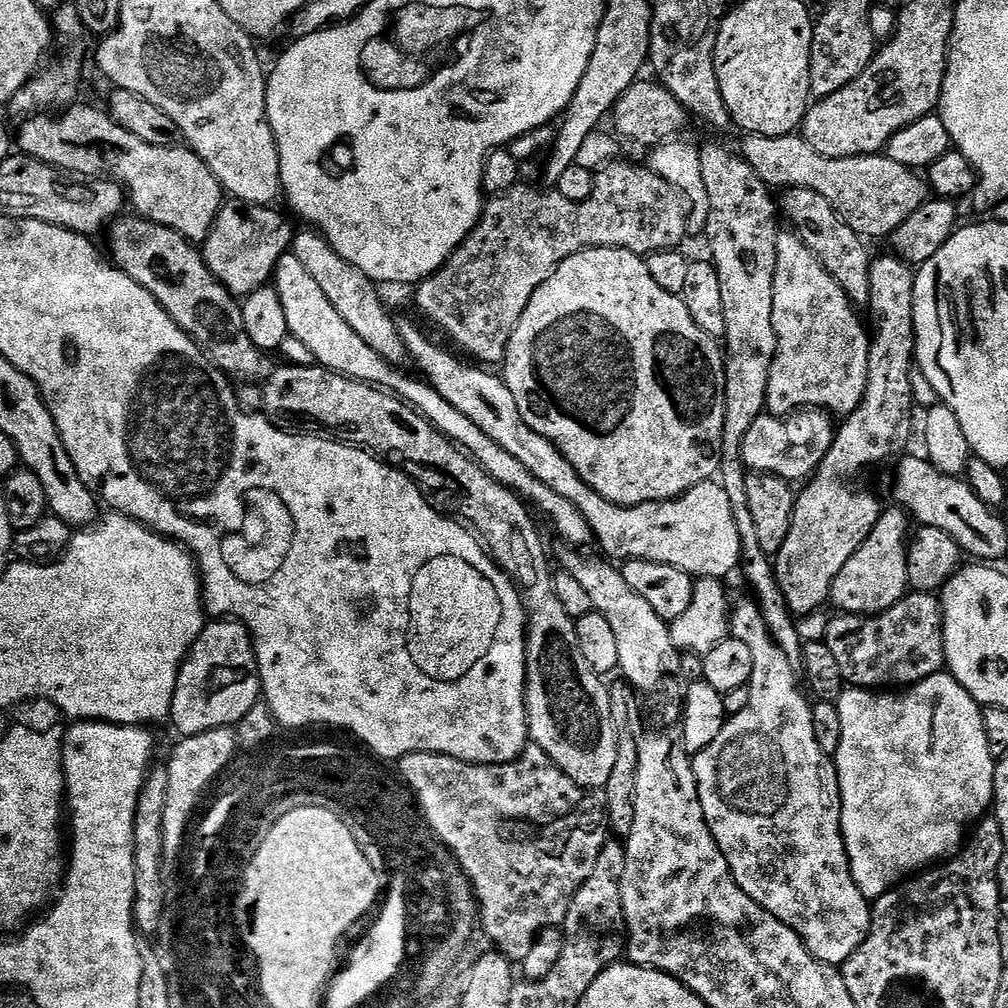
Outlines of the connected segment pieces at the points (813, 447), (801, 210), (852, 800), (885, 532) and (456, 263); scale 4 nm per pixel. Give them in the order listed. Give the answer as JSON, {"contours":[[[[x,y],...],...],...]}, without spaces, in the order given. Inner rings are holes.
{"contours":[[[[806,408],[785,417],[765,414],[756,419],[746,438],[742,438],[740,459],[749,473],[765,472],[789,482],[804,482],[826,458],[833,435],[833,417],[818,408]]],[[[790,188],[779,197],[778,208],[789,220],[791,231],[802,238],[802,242],[813,252],[824,269],[830,273],[842,286],[842,290],[848,295],[853,305],[864,306],[870,296],[870,266],[873,257],[868,256],[868,248],[865,237],[859,236],[850,226],[846,226],[844,219],[822,198],[822,194],[814,194],[814,190],[805,188]]],[[[944,670],[935,672],[932,676],[917,679],[913,684],[916,684],[913,688],[905,687],[904,693],[900,693],[900,690],[869,690],[849,687],[841,692],[839,700],[835,701],[838,718],[842,718],[842,742],[838,742],[838,750],[834,757],[842,798],[840,825],[852,877],[858,890],[862,890],[862,894],[869,902],[875,902],[879,896],[885,896],[891,888],[895,888],[897,884],[909,879],[913,874],[939,865],[955,856],[965,843],[973,825],[983,820],[989,809],[993,807],[996,795],[994,778],[996,777],[997,757],[990,754],[990,742],[986,742],[986,726],[982,726],[984,713],[980,703]]],[[[885,507],[881,511],[870,538],[866,538],[866,542],[858,546],[854,558],[850,558],[846,566],[842,566],[838,578],[834,578],[830,604],[831,607],[836,607],[837,613],[849,616],[876,616],[880,612],[890,610],[890,606],[894,606],[902,597],[909,595],[910,517],[903,508],[891,507]]],[[[609,162],[596,172],[594,194],[590,194],[586,202],[570,202],[570,198],[562,198],[560,192],[544,193],[543,187],[527,188],[524,182],[517,182],[510,190],[491,197],[484,205],[479,222],[452,257],[434,275],[415,285],[416,304],[421,314],[430,323],[437,324],[461,348],[461,353],[469,352],[471,359],[481,365],[496,366],[503,361],[518,318],[522,318],[534,290],[538,290],[538,286],[550,278],[552,269],[566,258],[588,248],[621,248],[645,258],[654,252],[679,249],[684,235],[690,232],[689,209],[681,193],[647,166],[616,163]]]]}

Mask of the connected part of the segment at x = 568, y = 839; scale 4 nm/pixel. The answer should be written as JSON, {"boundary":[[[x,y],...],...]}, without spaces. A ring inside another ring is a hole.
{"boundary":[[[529,743],[519,758],[505,764],[471,764],[465,760],[443,756],[437,752],[411,752],[410,755],[402,757],[402,760],[404,772],[407,773],[408,780],[411,780],[414,800],[420,804],[422,810],[428,811],[428,827],[432,829],[436,839],[452,851],[453,856],[467,874],[468,881],[472,884],[478,905],[479,927],[496,943],[493,944],[495,951],[502,953],[509,962],[522,962],[526,958],[526,954],[530,954],[530,946],[534,946],[538,934],[542,934],[547,928],[560,928],[563,925],[574,894],[578,894],[582,882],[586,882],[586,878],[590,878],[590,874],[594,870],[594,862],[598,862],[598,854],[602,854],[604,843],[610,838],[605,793],[600,790],[583,788],[570,778],[566,778],[566,774],[562,774],[562,770],[558,770],[558,766],[552,759],[534,743]]]}

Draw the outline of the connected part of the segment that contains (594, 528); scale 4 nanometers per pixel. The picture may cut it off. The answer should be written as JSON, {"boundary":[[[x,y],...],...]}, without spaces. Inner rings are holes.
{"boundary":[[[408,320],[399,321],[402,342],[406,346],[411,363],[416,363],[415,371],[427,384],[458,414],[466,414],[486,438],[498,442],[506,454],[514,454],[538,482],[546,482],[550,490],[562,494],[569,502],[574,502],[578,510],[582,510],[582,518],[590,526],[595,543],[605,557],[616,562],[626,560],[645,560],[646,562],[662,562],[666,566],[674,566],[693,578],[701,580],[723,581],[724,576],[735,573],[740,566],[740,539],[738,525],[734,522],[734,514],[730,511],[726,490],[719,482],[709,482],[694,486],[688,492],[675,496],[672,500],[659,500],[649,504],[639,504],[633,508],[623,508],[614,502],[606,502],[596,491],[566,462],[566,458],[552,444],[551,440],[530,430],[526,426],[526,418],[518,410],[518,402],[514,402],[514,394],[506,386],[506,382],[492,370],[485,370],[471,363],[463,364],[459,355],[451,356],[444,348],[439,348],[422,329]]]}

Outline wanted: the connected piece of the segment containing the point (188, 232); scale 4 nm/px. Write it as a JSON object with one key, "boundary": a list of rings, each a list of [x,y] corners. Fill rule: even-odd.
{"boundary":[[[84,103],[73,104],[63,114],[37,114],[25,119],[19,125],[20,133],[15,133],[15,147],[23,155],[81,178],[103,174],[126,189],[131,207],[136,207],[135,215],[166,226],[190,242],[202,242],[217,223],[220,203],[226,200],[206,162],[187,146],[150,146],[130,130],[122,130],[107,111],[99,112]]]}

